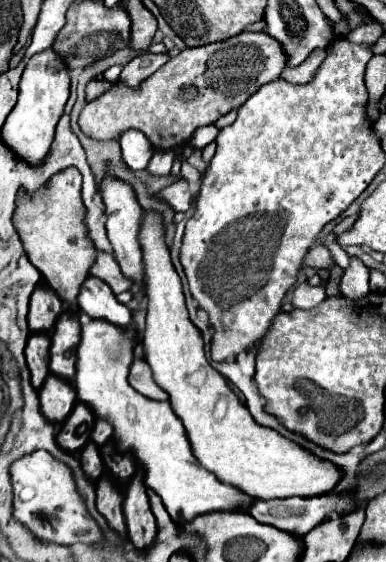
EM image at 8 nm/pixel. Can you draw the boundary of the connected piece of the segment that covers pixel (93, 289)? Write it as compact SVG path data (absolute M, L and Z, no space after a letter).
M88 275L88 279L82 283L78 303L80 303L80 309L92 319L106 319L126 329L136 327L128 307L118 303L116 295L108 291L108 285L100 283L100 279L92 275Z

